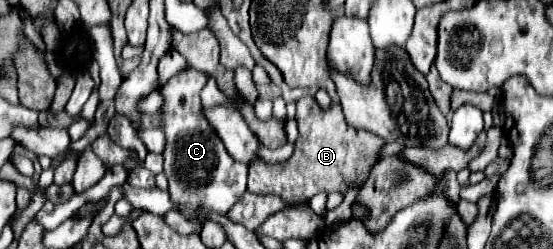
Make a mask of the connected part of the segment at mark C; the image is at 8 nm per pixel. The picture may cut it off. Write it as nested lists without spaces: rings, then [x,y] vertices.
[[[191,65],[171,77],[163,87],[163,107],[161,107],[161,129],[165,133],[165,151],[163,151],[163,173],[169,181],[169,195],[171,201],[177,205],[177,211],[185,215],[193,223],[203,223],[205,215],[225,215],[233,203],[245,193],[247,189],[247,165],[237,163],[225,149],[223,141],[215,133],[215,129],[209,125],[207,117],[203,115],[203,105],[201,105],[201,91],[207,85],[209,77]]]

